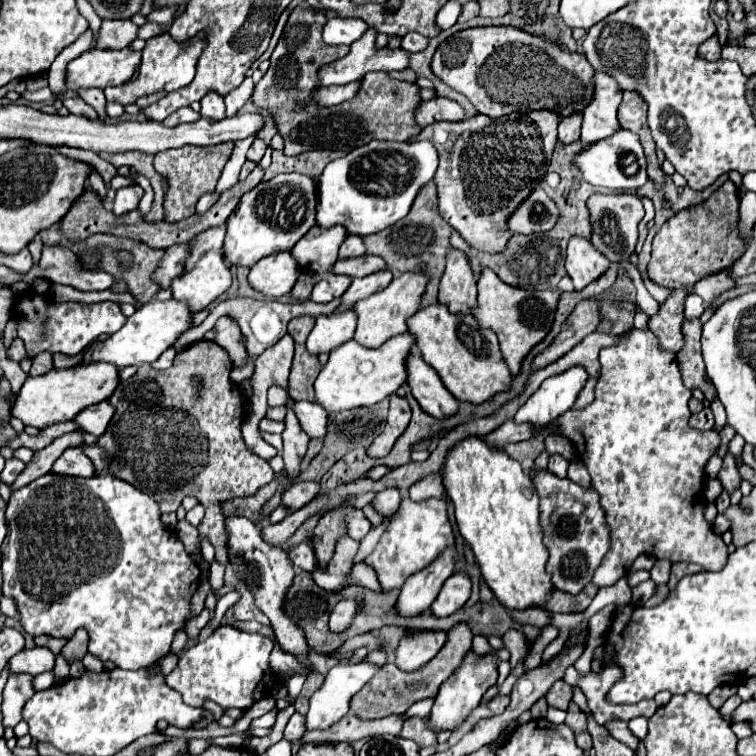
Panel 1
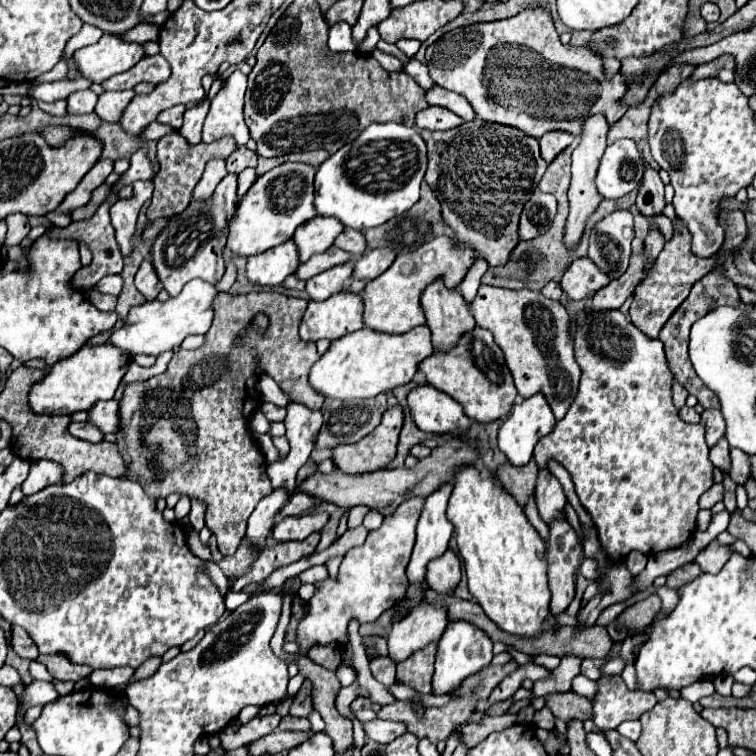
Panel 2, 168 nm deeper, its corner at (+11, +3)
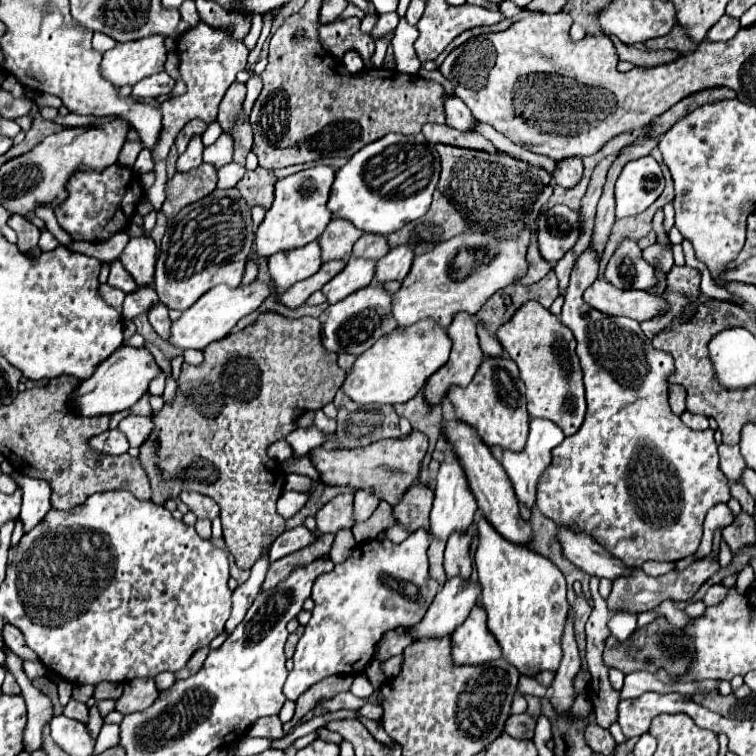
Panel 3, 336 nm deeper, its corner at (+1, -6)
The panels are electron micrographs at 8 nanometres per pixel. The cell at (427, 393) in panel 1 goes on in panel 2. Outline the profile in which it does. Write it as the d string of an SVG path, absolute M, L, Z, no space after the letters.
M424 384L408 394L408 406L416 426L424 432L436 434L464 434L470 426L468 416L448 394Z

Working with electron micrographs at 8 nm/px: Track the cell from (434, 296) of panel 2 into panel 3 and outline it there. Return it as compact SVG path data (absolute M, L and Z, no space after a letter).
M458 313L458 315L454 317L452 325L448 327L448 335L450 335L450 339L452 339L450 359L448 359L448 363L446 363L442 369L438 369L438 371L434 373L434 375L430 377L430 381L424 385L424 399L426 399L426 403L428 403L430 407L442 405L442 401L444 401L444 397L446 397L446 393L448 393L450 387L454 387L454 385L466 387L466 385L472 381L474 373L478 371L480 363L484 361L482 349L480 349L480 345L478 345L476 323L474 323L474 319L472 319L468 313Z

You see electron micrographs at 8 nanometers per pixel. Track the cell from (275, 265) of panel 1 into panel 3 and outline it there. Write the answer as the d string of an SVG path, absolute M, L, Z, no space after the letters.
M318 241L298 249L290 249L286 253L276 253L274 257L270 257L268 263L270 277L276 283L278 291L284 291L294 283L312 277L320 267L322 267L322 259L320 259Z

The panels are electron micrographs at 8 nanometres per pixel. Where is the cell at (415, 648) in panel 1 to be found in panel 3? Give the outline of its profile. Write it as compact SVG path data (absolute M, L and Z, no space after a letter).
M462 577L446 579L426 617L412 627L414 639L452 635L454 629L466 621L480 591L478 583L464 581Z

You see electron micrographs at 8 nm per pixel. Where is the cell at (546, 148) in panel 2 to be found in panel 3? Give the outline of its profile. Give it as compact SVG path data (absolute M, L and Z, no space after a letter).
M570 157L566 161L558 161L558 167L554 171L554 181L560 185L560 187L576 187L582 179L582 161L578 157Z

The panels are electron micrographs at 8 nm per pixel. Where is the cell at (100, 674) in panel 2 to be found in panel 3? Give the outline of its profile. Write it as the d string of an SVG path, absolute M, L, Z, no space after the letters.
M94 705L93 707L90 708L90 717L87 724L87 728L90 732L90 735L93 738L97 738L103 724L104 720L102 719L98 711L97 705Z

